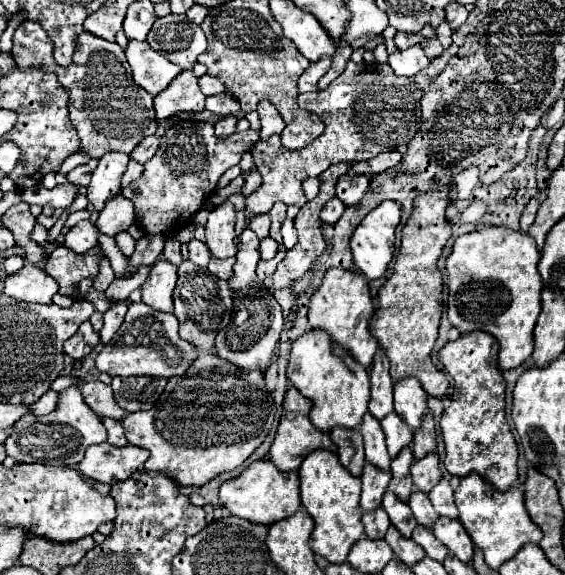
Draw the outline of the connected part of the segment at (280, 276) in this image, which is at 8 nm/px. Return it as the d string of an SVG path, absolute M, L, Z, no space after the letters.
M337 163L337 165L325 169L325 171L319 175L319 179L321 179L319 195L317 195L313 201L305 203L305 205L299 209L299 213L297 213L297 217L295 217L295 221L293 221L293 223L295 223L295 229L297 229L297 235L299 235L299 241L297 241L295 247L287 249L283 261L277 265L275 273L271 275L273 283L269 285L269 293L277 291L277 289L283 289L283 287L291 285L293 281L301 279L301 277L309 271L309 267L313 265L313 261L315 261L317 257L321 257L321 255L327 251L327 241L325 241L325 237L323 237L323 233L321 233L321 219L319 219L319 213L321 213L321 209L325 207L325 203L335 197L337 179L339 179L341 175L345 175L349 169L351 169L351 163Z

